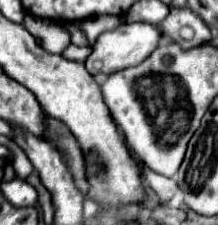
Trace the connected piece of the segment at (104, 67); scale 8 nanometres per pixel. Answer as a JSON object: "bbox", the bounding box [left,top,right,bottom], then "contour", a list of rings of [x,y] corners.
{"bbox":[85,22,161,74],"contour":[[[125,22],[121,26],[117,26],[111,32],[105,32],[97,38],[97,42],[93,44],[93,52],[85,62],[85,68],[91,74],[111,74],[129,66],[137,66],[139,62],[143,62],[157,46],[161,40],[161,30],[155,24],[147,24],[147,22]]]}

